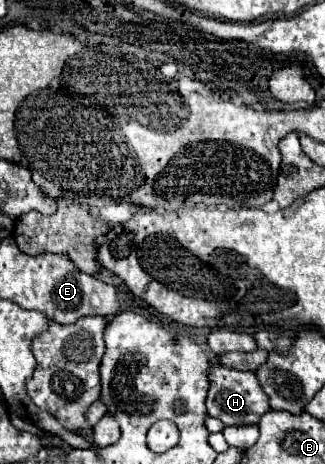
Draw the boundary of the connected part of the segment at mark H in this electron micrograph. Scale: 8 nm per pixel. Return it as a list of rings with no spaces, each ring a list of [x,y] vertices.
[[[212,365],[208,375],[210,375],[210,391],[206,397],[206,407],[210,417],[216,417],[226,425],[238,425],[238,423],[252,425],[258,423],[266,411],[270,411],[268,397],[264,395],[254,371],[238,371],[222,365]]]

